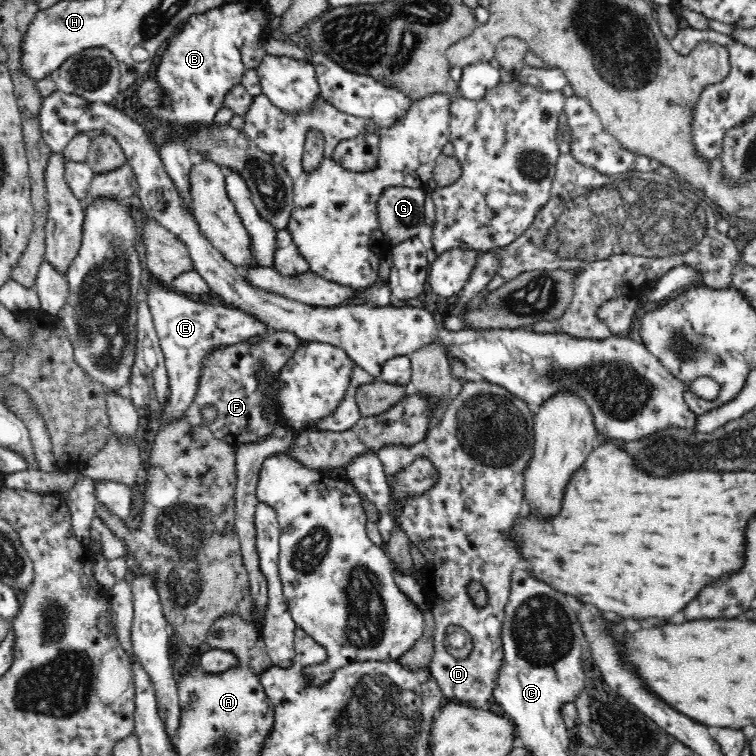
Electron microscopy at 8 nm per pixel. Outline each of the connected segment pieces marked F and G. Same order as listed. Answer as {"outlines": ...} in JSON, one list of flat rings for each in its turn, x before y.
{"outlines":[[[268,332,268,339,261,345,251,346,242,341,216,349,213,353,206,355,203,360,203,371,198,383,197,396,184,412,184,418,192,426,200,426,204,422,202,410,214,406,216,417,210,425,212,434,218,440,233,447,238,444,246,444,246,442,256,442,258,438,268,436,277,426,289,426,281,414,277,416,277,422,273,423,268,423,266,417,262,415,262,410,264,410,262,400,272,398,272,395,268,393,270,385,264,387,258,383,258,377,254,374,254,366,261,358,265,366,273,370,273,374,277,376,302,342,303,340,297,338,292,332]],[[395,183,389,188,386,188,385,192,380,196,377,210,380,229,382,233,389,238,392,245,404,242,404,240,408,240,408,238,418,236,423,246,426,246,427,260,429,264,432,264,432,262,438,258,438,254,434,250,434,245,432,244,434,237,432,228,425,224,424,204,427,198,427,191,426,188,419,188,417,184]]]}

